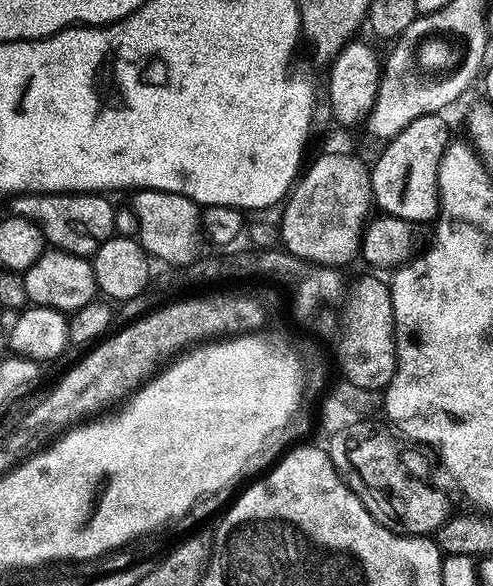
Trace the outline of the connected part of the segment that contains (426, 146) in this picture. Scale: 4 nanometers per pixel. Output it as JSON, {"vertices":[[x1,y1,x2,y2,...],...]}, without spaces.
{"vertices":[[442,115,422,116,401,134,382,145,383,153,370,165,373,200,386,215,395,220,410,220,422,225,423,220,434,221,439,214,439,167,453,136]]}

